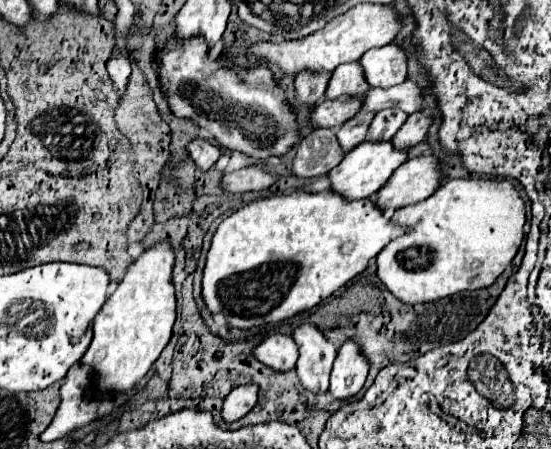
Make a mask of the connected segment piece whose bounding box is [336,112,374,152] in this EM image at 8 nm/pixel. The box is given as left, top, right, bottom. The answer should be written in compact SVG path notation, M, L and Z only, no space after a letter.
M368 112L368 114L356 114L354 118L350 118L348 122L344 122L338 130L338 144L344 152L350 152L354 146L358 146L360 142L364 142L366 138L366 130L368 130L368 124L372 120L374 112Z

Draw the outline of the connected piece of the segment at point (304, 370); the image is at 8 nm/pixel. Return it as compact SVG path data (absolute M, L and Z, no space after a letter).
M302 324L292 334L300 348L300 358L296 362L296 374L304 390L312 394L328 392L330 368L336 358L336 348L322 336L314 324Z

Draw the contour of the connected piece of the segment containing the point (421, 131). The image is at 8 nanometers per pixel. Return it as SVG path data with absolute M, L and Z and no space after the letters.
M414 112L406 118L400 130L392 138L392 146L396 150L408 150L426 138L428 126L432 124L432 116L426 112Z

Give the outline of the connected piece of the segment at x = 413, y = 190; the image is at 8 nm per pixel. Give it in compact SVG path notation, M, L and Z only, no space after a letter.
M432 156L406 160L376 192L374 204L378 204L378 208L384 212L394 212L398 208L416 204L436 190L440 176L438 162Z

